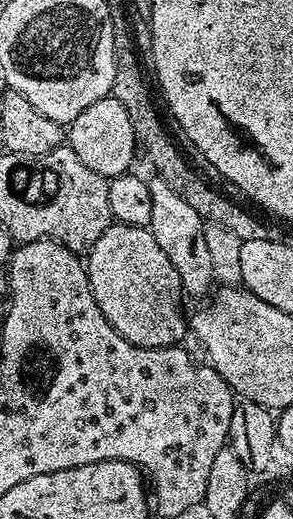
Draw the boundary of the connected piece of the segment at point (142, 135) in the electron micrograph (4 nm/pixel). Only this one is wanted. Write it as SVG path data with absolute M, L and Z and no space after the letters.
M117 25L113 28L113 36L117 50L117 64L111 95L119 101L119 105L123 105L123 109L127 109L127 117L131 117L131 125L137 134L137 142L143 151L149 154L149 159L157 170L154 172L160 179L167 181L167 185L171 185L171 189L175 189L175 193L179 193L179 197L183 197L183 201L187 201L187 205L191 205L191 209L195 209L195 213L199 213L199 217L206 223L214 223L223 229L231 229L231 233L235 233L235 237L243 241L247 239L263 241L270 238L271 231L268 231L255 216L248 215L239 204L232 203L227 196L220 195L213 187L208 187L189 168L188 161L181 156L176 141L169 136L169 131L165 128L165 123L161 120L152 97L149 96L149 87L145 84L144 73L141 72L141 59L137 56L137 47L133 44L132 33L127 28Z

